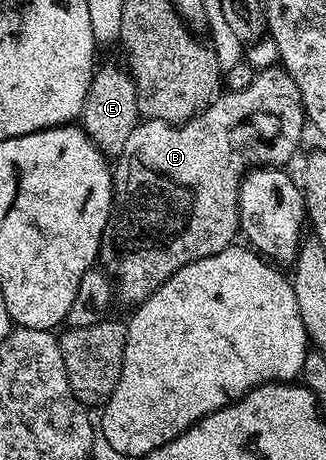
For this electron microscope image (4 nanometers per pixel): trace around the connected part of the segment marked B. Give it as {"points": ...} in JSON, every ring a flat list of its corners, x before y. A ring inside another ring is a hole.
{"points":[[282,66,267,67,256,74,251,84,246,85,240,91,230,91,220,94,211,100,211,104,199,114,187,120,186,123,178,125,166,123,160,119,143,119,129,133,129,141,125,141,125,149,121,152,113,163,113,190,111,192,111,212,107,218,105,229,101,233,99,242,98,266,109,276,114,294,123,303,138,305,144,303,146,299,154,293,177,269,185,269,193,261,201,261,205,257,213,257,221,253,227,247,236,242,239,230,239,186,243,183,243,177,250,167,258,169,260,167,270,167,272,169,282,168,283,163,287,163,295,155,295,150,300,150,300,138,305,124,305,112,303,110,303,98,293,81,293,77,288,71,284,71]]}

